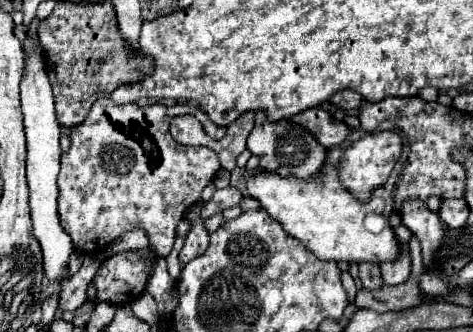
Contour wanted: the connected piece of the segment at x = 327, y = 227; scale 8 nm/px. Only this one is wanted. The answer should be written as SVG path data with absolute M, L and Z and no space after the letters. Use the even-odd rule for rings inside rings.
M344 141L338 147L328 149L326 163L322 167L324 177L318 181L302 181L302 179L286 179L268 171L258 171L248 181L248 195L258 199L262 207L268 211L272 219L276 219L286 233L300 239L306 249L310 249L318 259L326 261L346 261L346 263L386 263L400 257L400 243L394 237L394 231L390 225L384 225L378 233L378 227L368 225L368 219L388 221L388 213L392 211L390 199L392 199L392 187L398 179L398 173L402 173L402 167L394 167L388 181L380 185L368 201L360 201L350 193L348 189L342 189L342 181L338 177L338 165L344 155L344 151L350 147L348 141Z

